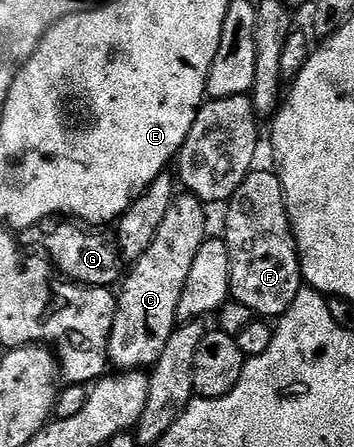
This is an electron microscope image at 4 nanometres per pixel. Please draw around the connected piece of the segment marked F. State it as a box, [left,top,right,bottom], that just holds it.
[227,170,304,318]

